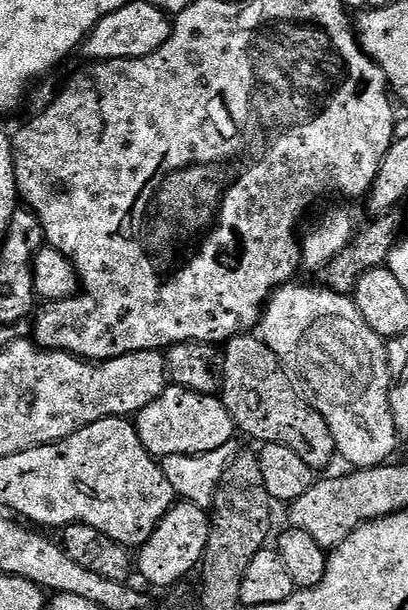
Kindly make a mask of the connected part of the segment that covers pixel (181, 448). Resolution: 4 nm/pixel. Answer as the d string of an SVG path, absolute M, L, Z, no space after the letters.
M170 387L155 403L147 403L135 414L135 424L143 447L158 459L167 455L203 455L230 444L235 426L220 396L196 393L184 387Z

